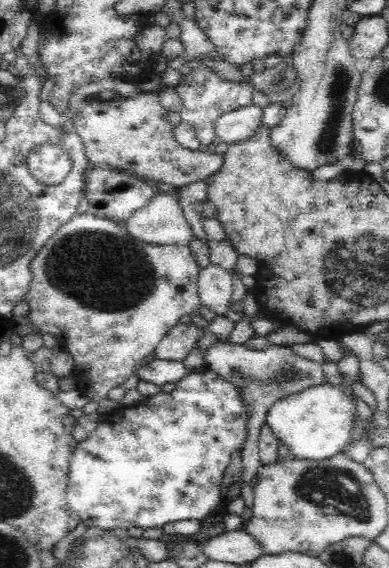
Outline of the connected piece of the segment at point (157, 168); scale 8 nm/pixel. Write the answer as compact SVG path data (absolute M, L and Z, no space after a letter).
M140 93L138 97L120 97L120 99L106 99L106 101L96 101L88 99L82 105L82 113L76 113L71 117L74 123L74 131L78 133L89 163L92 165L108 164L118 171L125 171L130 175L149 182L167 183L178 188L187 186L196 181L206 181L214 173L218 173L223 167L224 158L220 154L211 154L205 149L192 151L184 149L175 139L173 127L168 122L168 112L160 106L158 93Z

